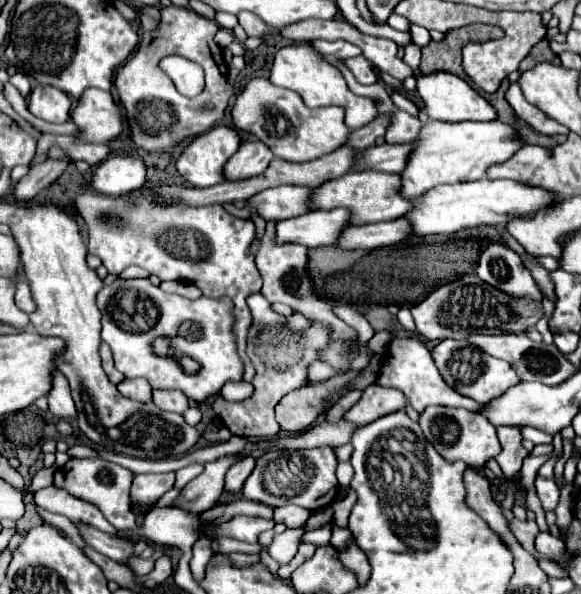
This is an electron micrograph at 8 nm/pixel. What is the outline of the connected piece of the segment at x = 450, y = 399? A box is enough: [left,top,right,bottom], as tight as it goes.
[378,337,486,413]

